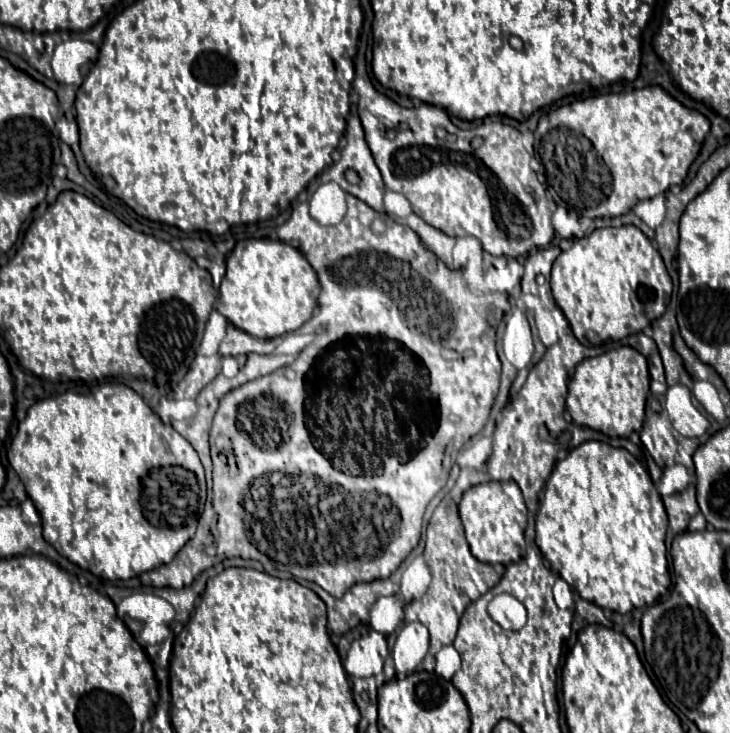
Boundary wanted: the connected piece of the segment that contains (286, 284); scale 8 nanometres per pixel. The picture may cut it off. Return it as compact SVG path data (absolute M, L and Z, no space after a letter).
M269 238L244 239L238 241L232 253L226 259L226 275L220 283L220 299L216 309L238 329L246 331L252 337L272 339L296 331L302 323L312 317L312 309L316 305L320 293L320 285L314 269L306 261L306 257L284 241L272 241Z

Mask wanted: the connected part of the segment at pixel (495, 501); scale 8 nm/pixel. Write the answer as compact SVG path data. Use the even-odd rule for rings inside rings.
M488 481L470 487L458 505L460 521L466 531L466 541L472 555L484 563L516 563L524 555L524 529L528 509L522 499L520 487L512 481Z

